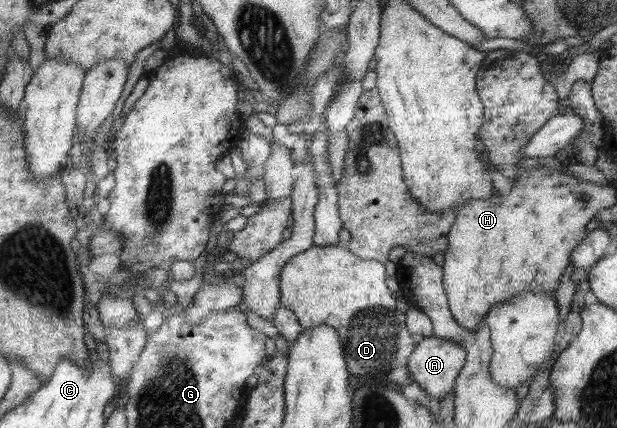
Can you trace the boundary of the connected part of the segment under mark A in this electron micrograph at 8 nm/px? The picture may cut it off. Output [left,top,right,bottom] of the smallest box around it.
[408,335,465,399]

